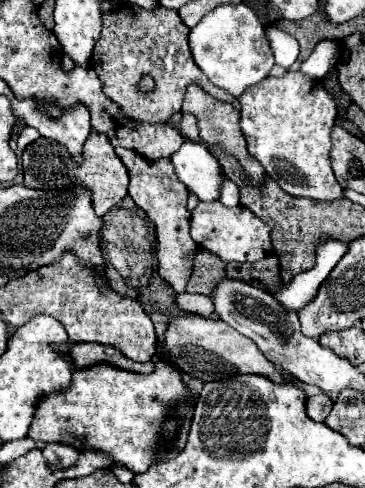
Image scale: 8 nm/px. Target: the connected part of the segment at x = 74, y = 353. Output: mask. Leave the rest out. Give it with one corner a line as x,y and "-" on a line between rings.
76,342
70,344
70,356
78,368
86,368
98,362
112,364
116,368
132,370
132,372
152,372
154,362
134,362
128,360
118,348
114,346
104,346
104,344
94,344
94,342

